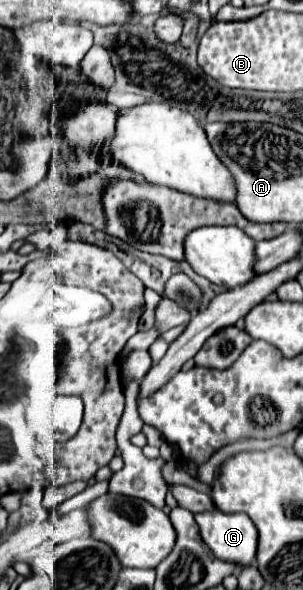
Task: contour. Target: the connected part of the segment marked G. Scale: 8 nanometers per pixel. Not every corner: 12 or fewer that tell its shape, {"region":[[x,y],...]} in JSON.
{"region":[[245,513],[195,515],[217,559],[247,567],[257,531]]}

